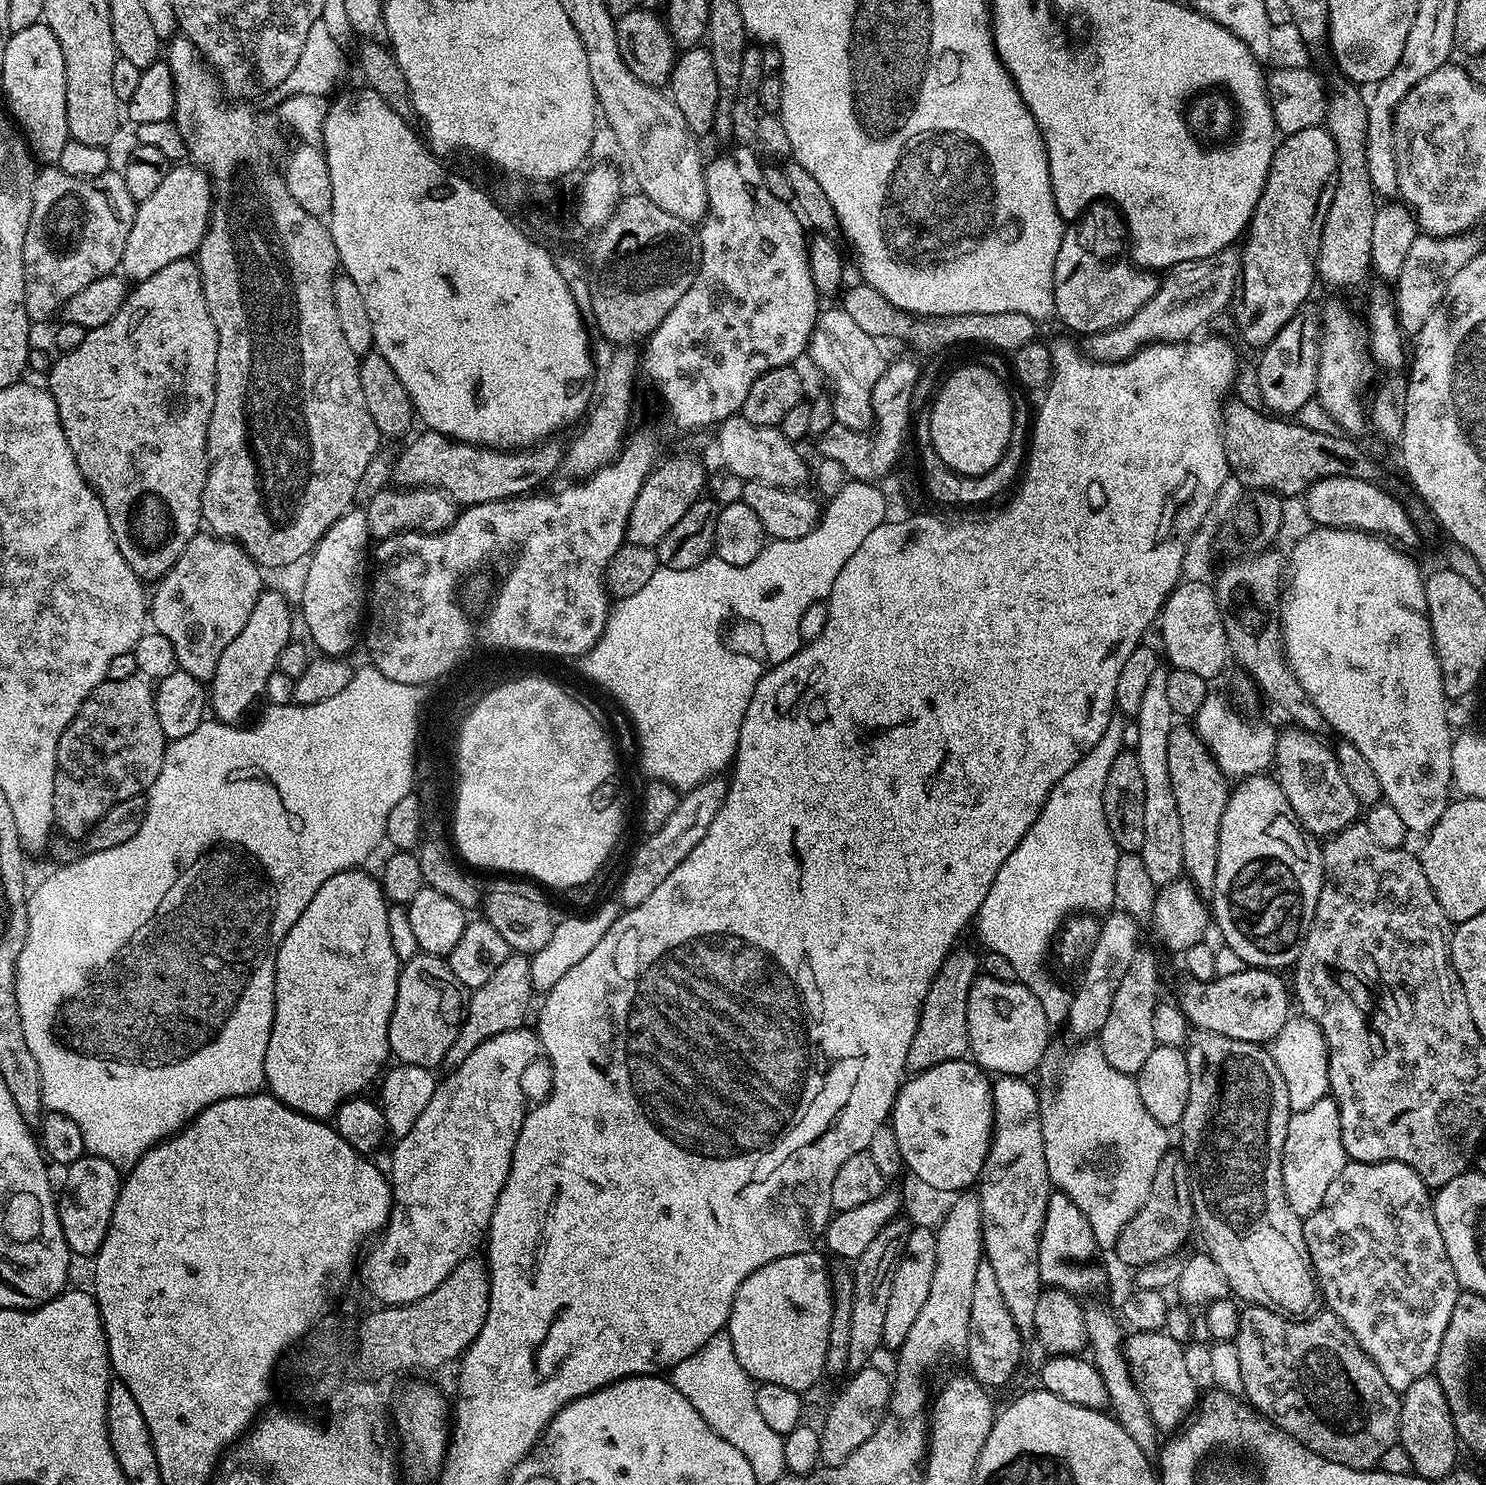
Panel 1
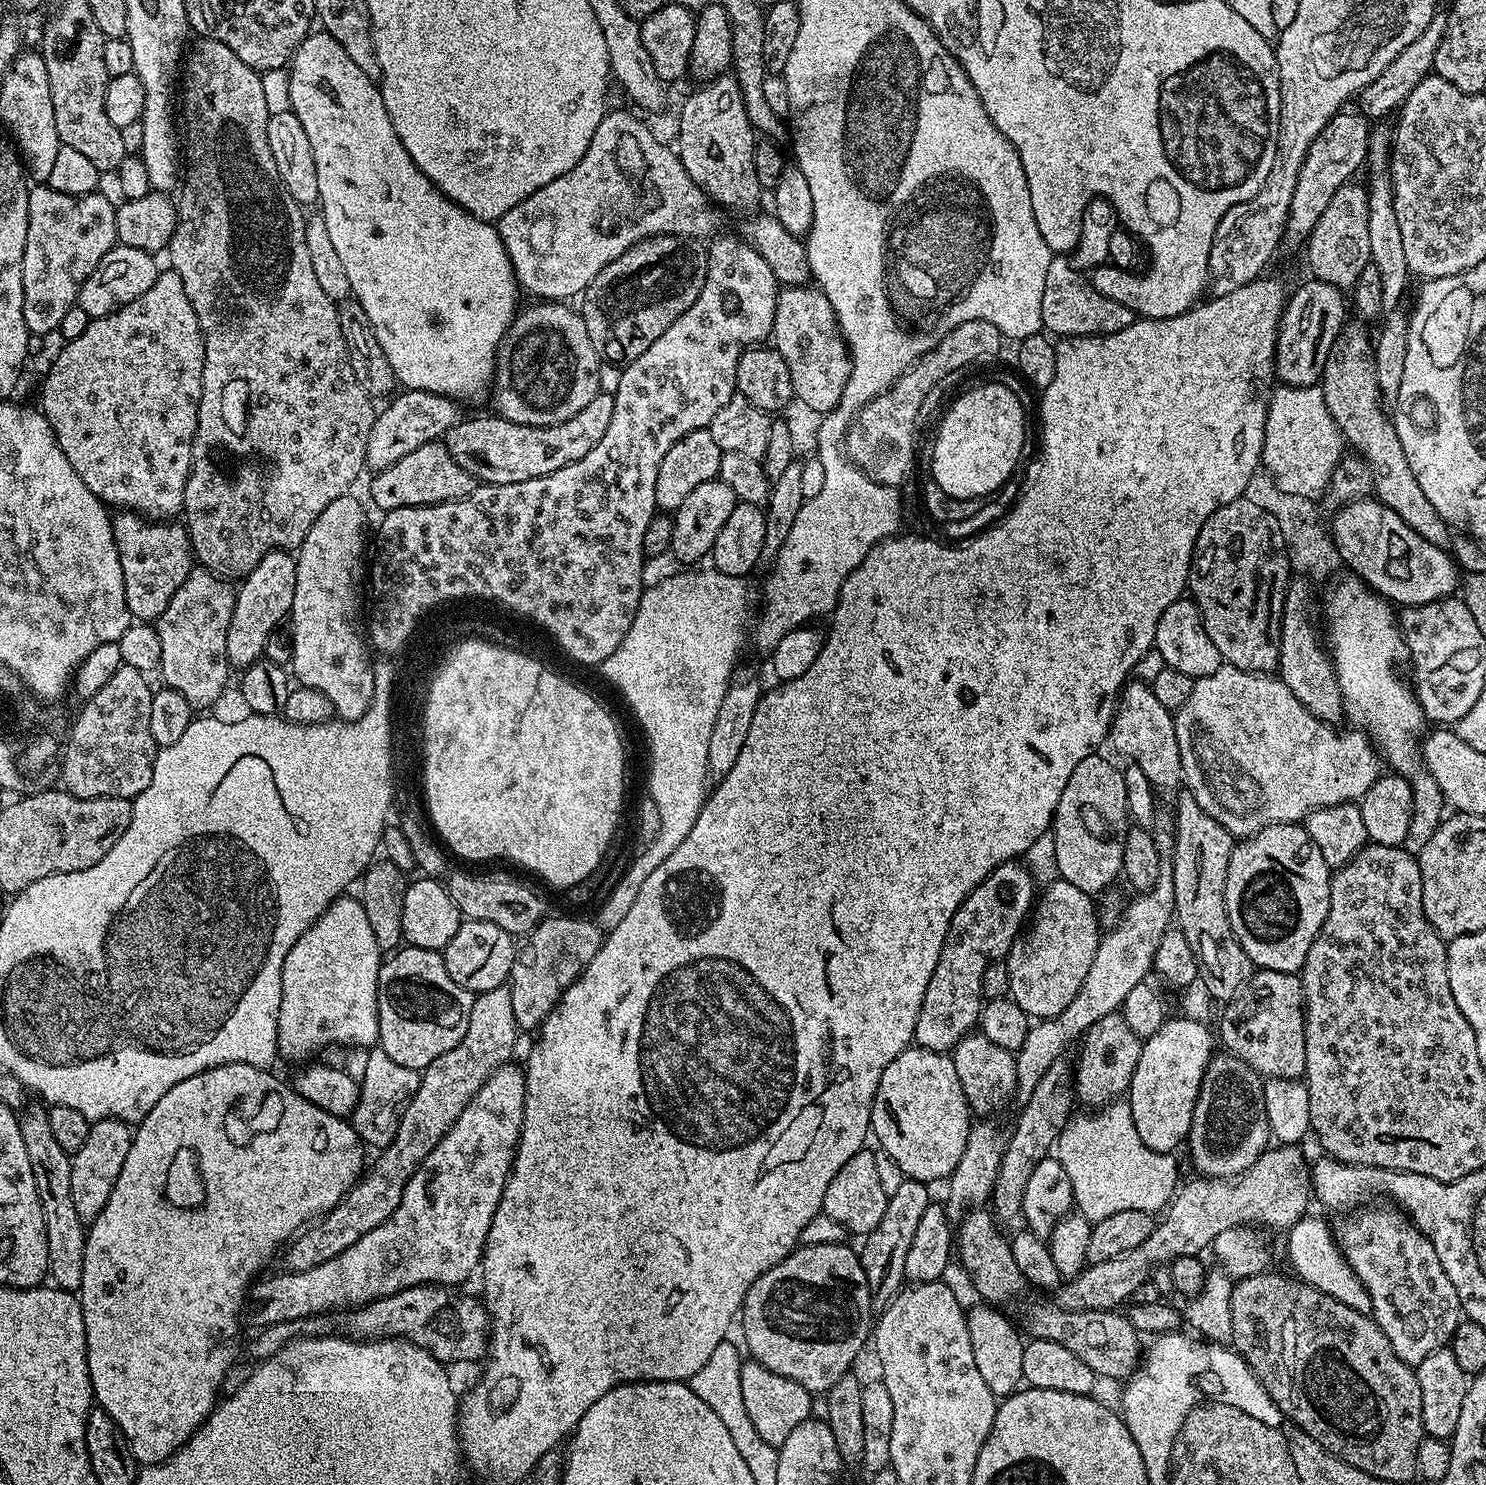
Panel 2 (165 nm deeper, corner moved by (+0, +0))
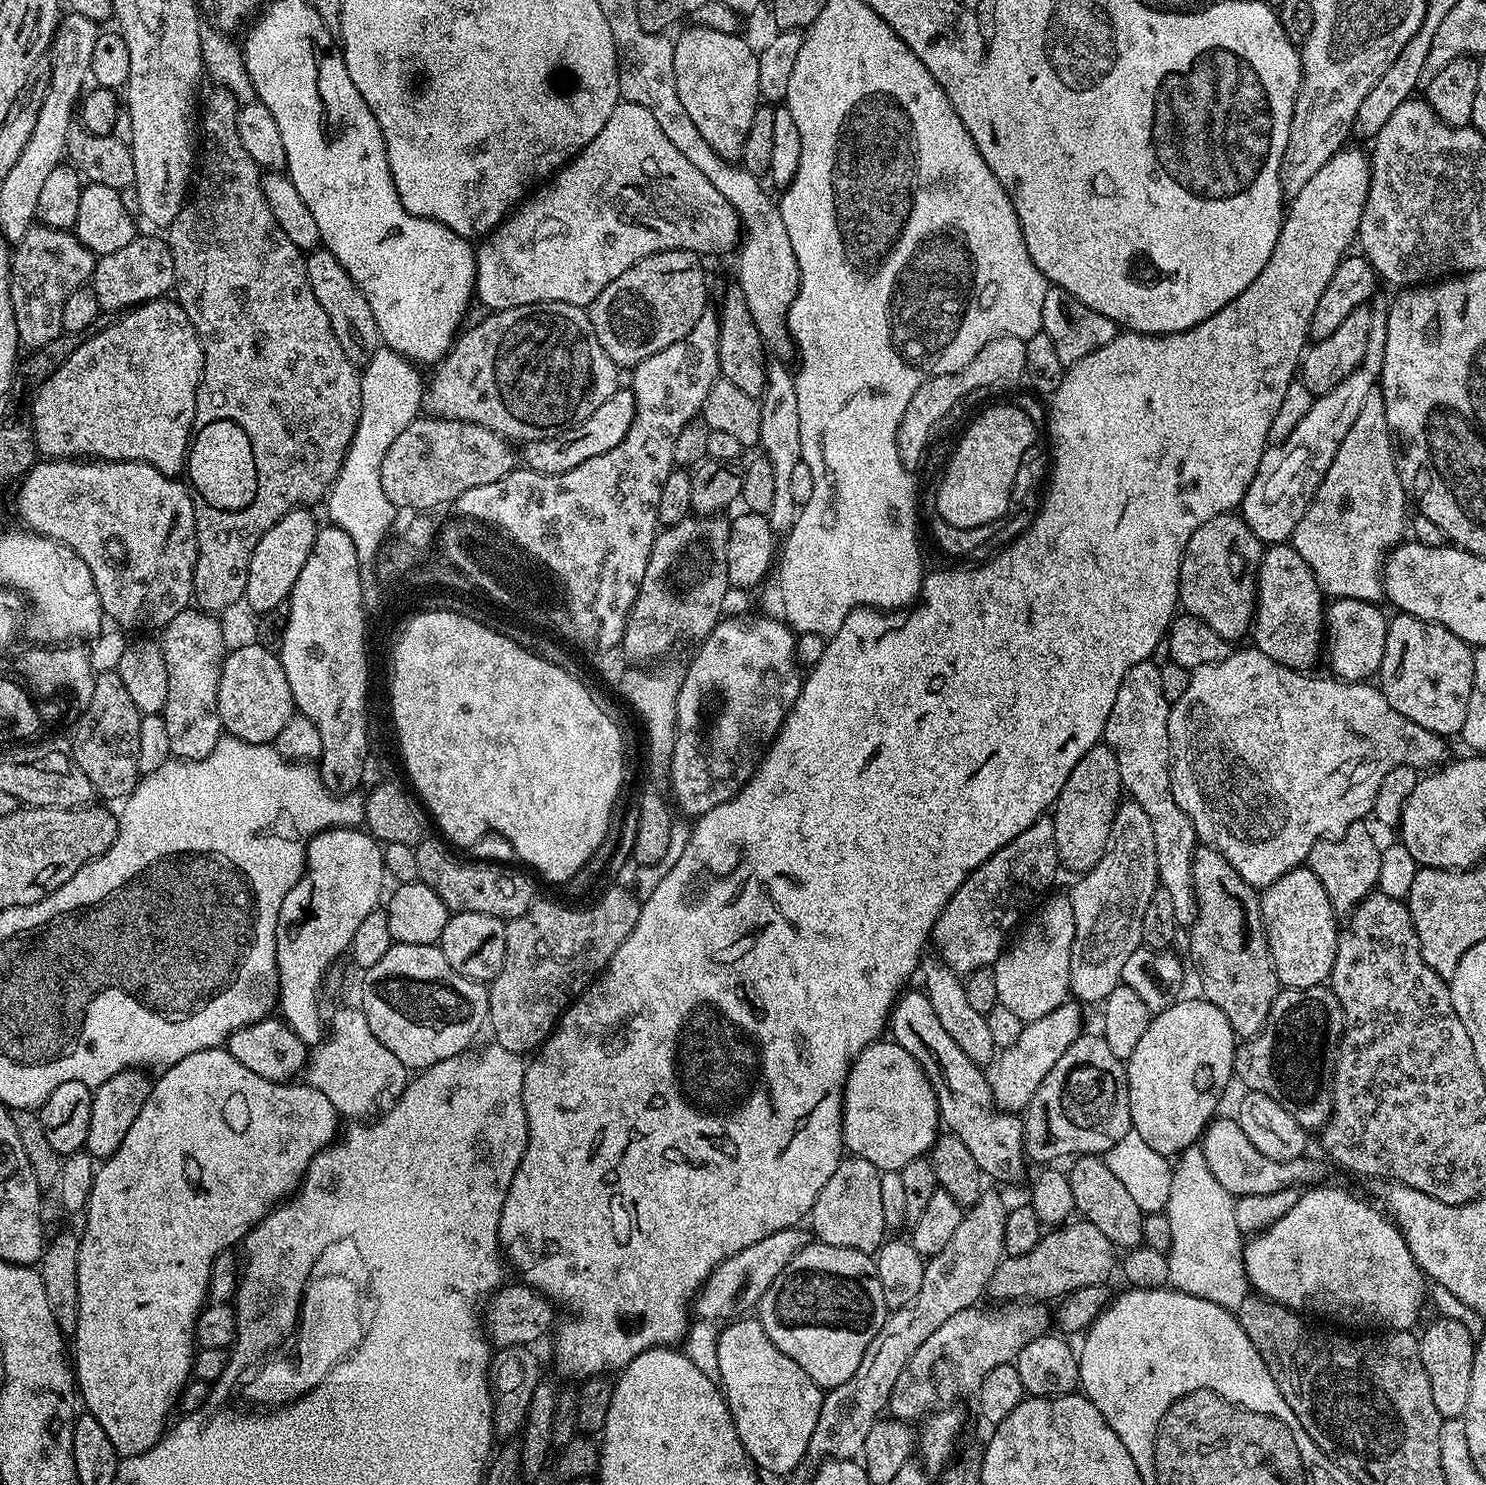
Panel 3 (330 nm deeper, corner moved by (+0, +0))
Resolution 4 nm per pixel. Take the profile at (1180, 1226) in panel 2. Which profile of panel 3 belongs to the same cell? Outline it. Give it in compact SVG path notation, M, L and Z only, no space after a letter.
M1004 1302L999 1306L992 1306L996 1308L980 1307L981 1306L973 1306L966 1310L958 1310L958 1314L953 1314L947 1322L942 1322L942 1326L938 1326L938 1330L934 1330L934 1334L930 1334L930 1338L926 1338L926 1342L922 1342L922 1346L918 1346L918 1350L914 1350L914 1358L910 1358L910 1362L906 1362L902 1374L898 1374L898 1382L894 1382L894 1390L888 1399L887 1411L891 1413L895 1419L903 1420L905 1422L916 1422L931 1413L951 1409L953 1405L955 1405L952 1403L954 1403L959 1396L971 1397L976 1391L978 1391L982 1386L982 1378L986 1378L986 1374L990 1374L990 1370L994 1370L994 1366L1013 1363L1017 1354L1022 1350L1022 1346L1034 1342L1034 1338L1045 1335L1050 1328L1050 1312L1047 1312L1047 1310L1044 1309L1047 1307L1040 1302Z

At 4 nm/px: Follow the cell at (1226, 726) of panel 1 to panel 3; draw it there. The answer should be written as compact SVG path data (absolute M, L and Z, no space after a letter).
M1248 646L1241 652L1229 651L1222 662L1198 666L1191 669L1191 674L1190 686L1186 686L1182 698L1171 701L1168 710L1168 737L1172 747L1170 771L1174 802L1178 802L1178 806L1190 818L1197 837L1207 847L1220 852L1222 858L1226 858L1226 862L1234 866L1234 870L1240 877L1257 890L1269 888L1274 881L1282 878L1282 874L1301 867L1307 861L1310 850L1320 840L1346 834L1349 826L1361 823L1372 811L1378 786L1382 786L1382 778L1386 778L1386 774L1390 774L1394 766L1405 764L1417 770L1432 770L1449 759L1448 748L1444 745L1447 744L1445 737L1418 726L1418 722L1410 722L1410 718L1402 718L1402 714L1398 714L1398 710L1394 710L1390 702L1386 702L1379 687L1372 685L1371 688L1368 682L1349 682L1339 678L1315 680L1312 674L1280 665L1255 646Z

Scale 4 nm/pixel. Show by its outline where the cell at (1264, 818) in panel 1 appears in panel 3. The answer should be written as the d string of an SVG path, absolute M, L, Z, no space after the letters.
M1301 866L1282 874L1259 893L1260 913L1274 970L1285 988L1309 988L1324 984L1331 977L1338 935L1338 914L1332 908L1318 874Z

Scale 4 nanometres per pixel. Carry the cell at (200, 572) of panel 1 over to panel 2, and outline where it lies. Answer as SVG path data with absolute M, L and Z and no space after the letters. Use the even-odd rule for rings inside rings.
M199 566L178 586L170 606L154 622L161 646L158 676L167 687L178 690L193 710L208 710L220 700L228 684L230 665L226 654L226 630L234 614L236 594L233 585L215 572ZM204 708L204 709L200 709Z

